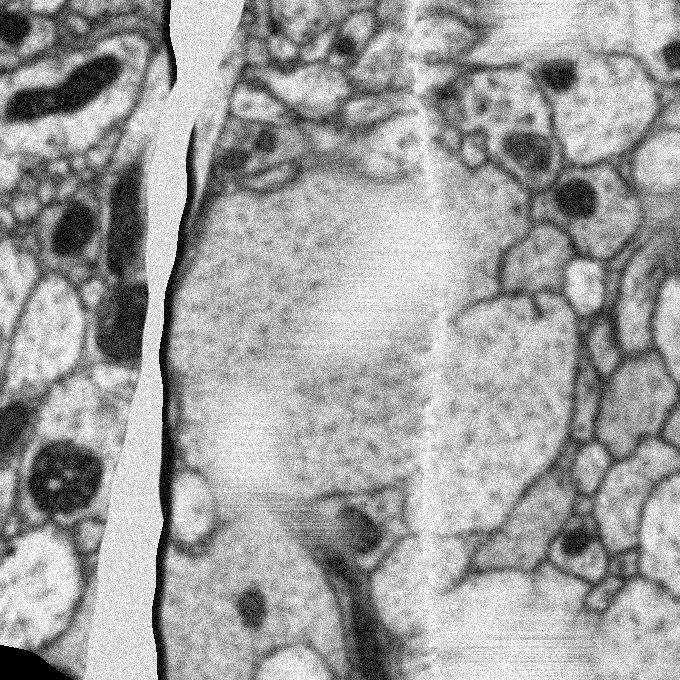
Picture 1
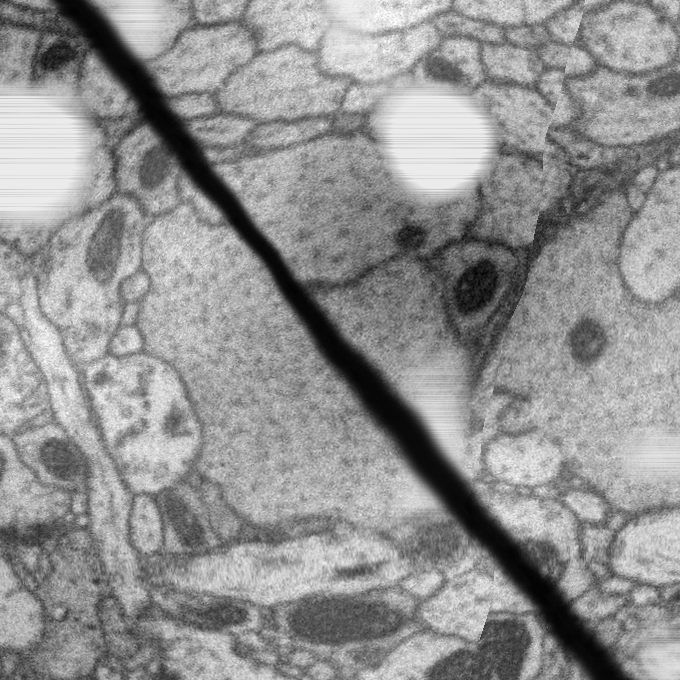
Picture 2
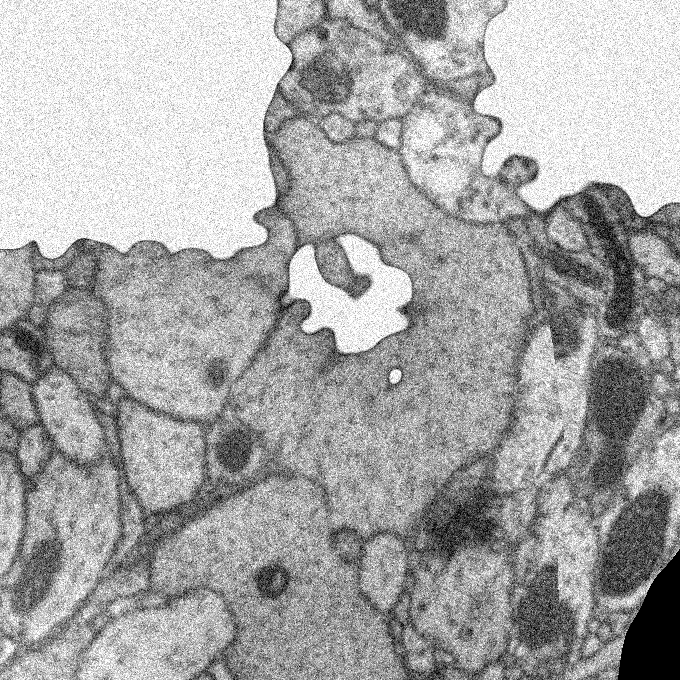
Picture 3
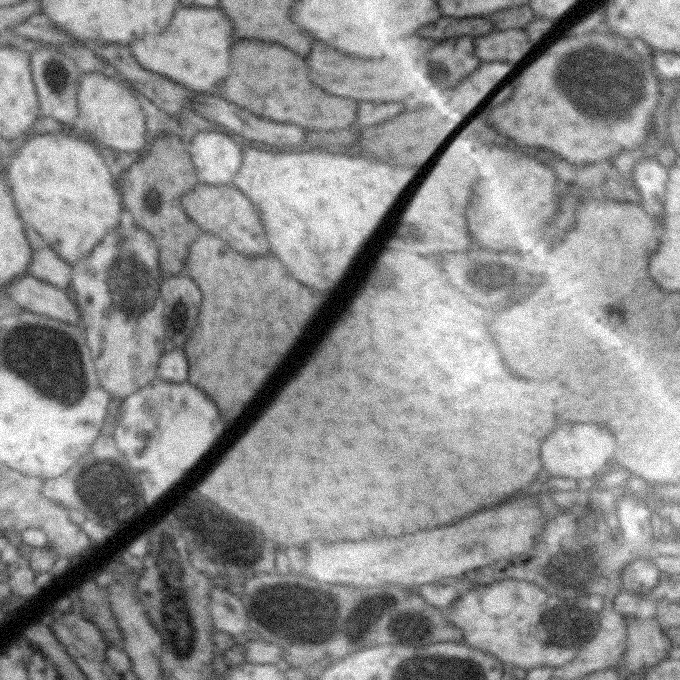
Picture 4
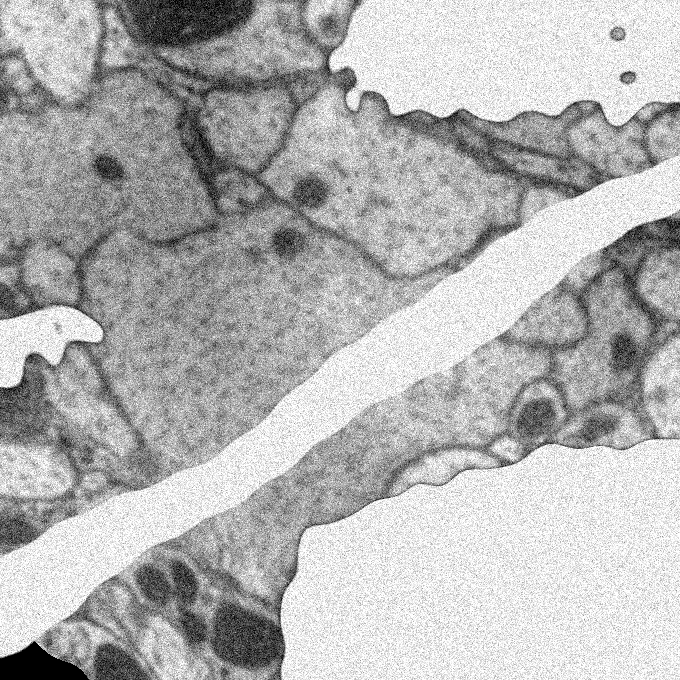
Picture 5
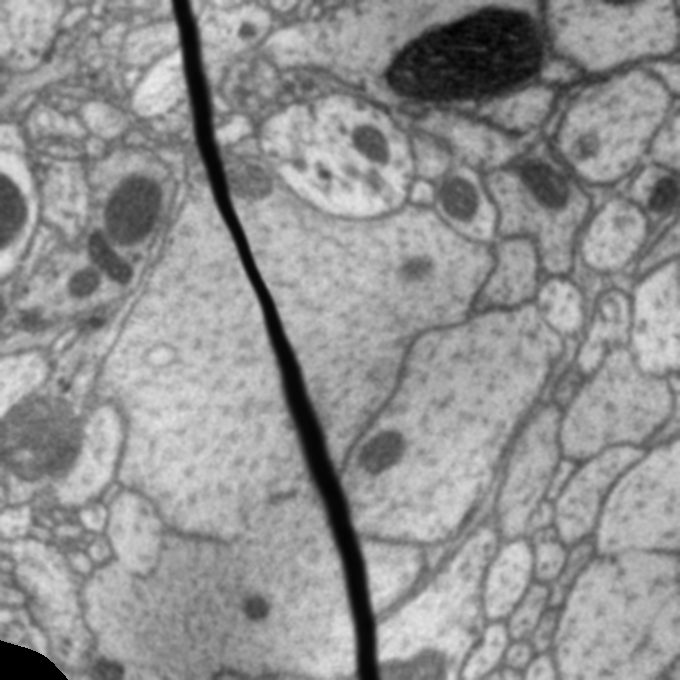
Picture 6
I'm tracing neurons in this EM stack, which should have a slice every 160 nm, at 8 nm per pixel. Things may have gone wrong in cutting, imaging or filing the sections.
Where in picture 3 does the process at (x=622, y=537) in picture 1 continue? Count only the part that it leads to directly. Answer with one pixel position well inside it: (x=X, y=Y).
(x=11, y=280)

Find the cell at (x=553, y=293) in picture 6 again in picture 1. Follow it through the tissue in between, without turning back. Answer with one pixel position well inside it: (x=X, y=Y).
(x=584, y=280)

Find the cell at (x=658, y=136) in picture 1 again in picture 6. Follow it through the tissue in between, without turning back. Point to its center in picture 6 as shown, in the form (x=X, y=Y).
(x=613, y=235)

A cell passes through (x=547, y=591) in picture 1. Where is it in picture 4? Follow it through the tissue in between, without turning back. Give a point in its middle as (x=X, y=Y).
(x=514, y=45)

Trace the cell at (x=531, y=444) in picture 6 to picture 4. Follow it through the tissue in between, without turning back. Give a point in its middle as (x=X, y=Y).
(x=415, y=137)

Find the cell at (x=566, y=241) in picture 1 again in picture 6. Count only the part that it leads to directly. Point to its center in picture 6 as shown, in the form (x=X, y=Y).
(x=516, y=265)

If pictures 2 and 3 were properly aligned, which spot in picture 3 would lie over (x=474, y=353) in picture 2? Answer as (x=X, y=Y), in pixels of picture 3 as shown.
(x=282, y=473)

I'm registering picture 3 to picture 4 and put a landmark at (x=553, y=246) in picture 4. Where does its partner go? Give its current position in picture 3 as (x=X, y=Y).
(x=200, y=507)

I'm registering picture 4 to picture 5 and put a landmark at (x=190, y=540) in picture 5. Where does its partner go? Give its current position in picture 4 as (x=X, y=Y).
(x=396, y=566)

